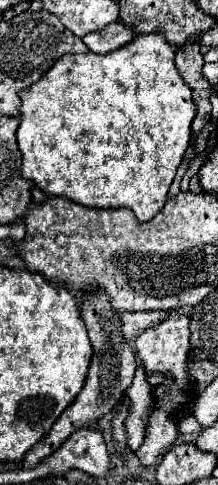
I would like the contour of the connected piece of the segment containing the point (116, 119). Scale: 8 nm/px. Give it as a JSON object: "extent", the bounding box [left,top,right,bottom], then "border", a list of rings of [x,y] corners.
{"extent":[17,33,195,221],"border":[[[159,33],[151,35],[137,35],[131,43],[111,51],[111,53],[71,53],[67,57],[61,57],[35,85],[23,89],[19,93],[21,99],[21,119],[19,119],[19,129],[17,129],[17,145],[23,155],[21,163],[21,175],[27,181],[33,181],[43,193],[49,195],[65,195],[67,199],[85,205],[85,207],[107,207],[107,209],[117,209],[117,207],[127,207],[131,209],[139,221],[149,221],[153,219],[155,213],[159,213],[167,201],[167,191],[171,187],[171,181],[181,165],[183,153],[189,145],[191,137],[191,121],[195,117],[195,105],[191,101],[191,89],[183,83],[181,75],[175,69],[175,49],[167,43],[165,37]]]}

